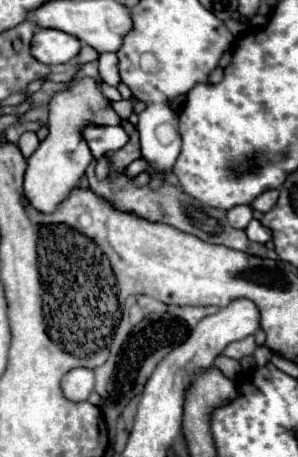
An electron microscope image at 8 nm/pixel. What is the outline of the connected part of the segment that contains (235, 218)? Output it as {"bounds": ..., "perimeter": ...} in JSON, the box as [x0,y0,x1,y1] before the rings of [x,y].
{"bounds":[227,205,253,229],"perimeter":[[[237,205],[227,211],[227,219],[235,229],[245,229],[253,219],[253,209],[249,205]]]}

